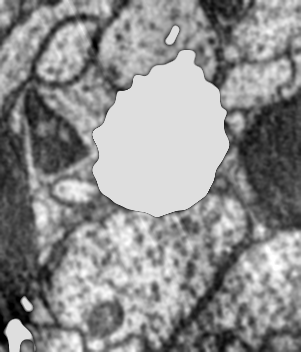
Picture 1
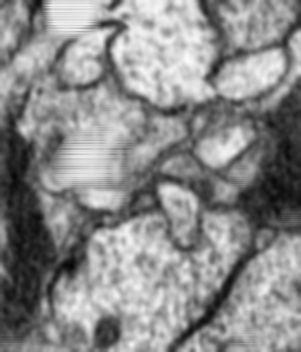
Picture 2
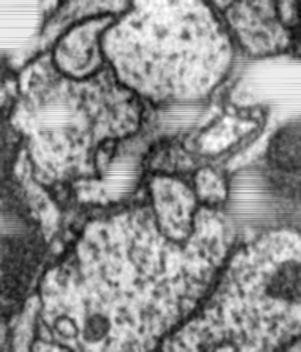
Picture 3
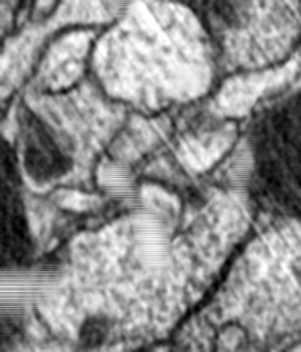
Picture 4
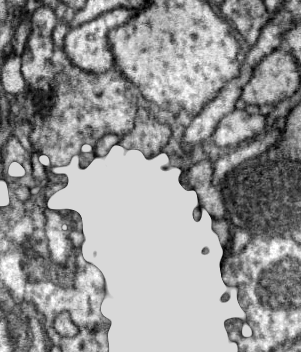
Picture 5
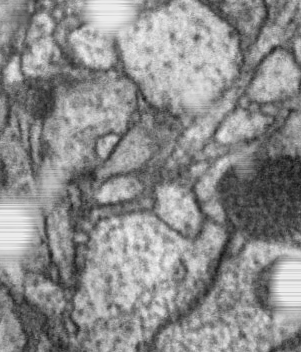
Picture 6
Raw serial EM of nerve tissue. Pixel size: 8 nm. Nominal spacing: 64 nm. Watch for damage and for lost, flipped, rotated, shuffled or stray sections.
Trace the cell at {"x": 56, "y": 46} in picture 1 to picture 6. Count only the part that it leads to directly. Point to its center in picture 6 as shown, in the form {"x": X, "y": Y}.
{"x": 93, "y": 43}

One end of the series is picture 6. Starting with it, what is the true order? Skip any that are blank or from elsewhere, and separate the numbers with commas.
6, 5, 3, 2, 4, 1

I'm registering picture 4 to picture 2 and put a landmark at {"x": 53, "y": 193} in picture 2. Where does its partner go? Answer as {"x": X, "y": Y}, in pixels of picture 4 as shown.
{"x": 36, "y": 196}

